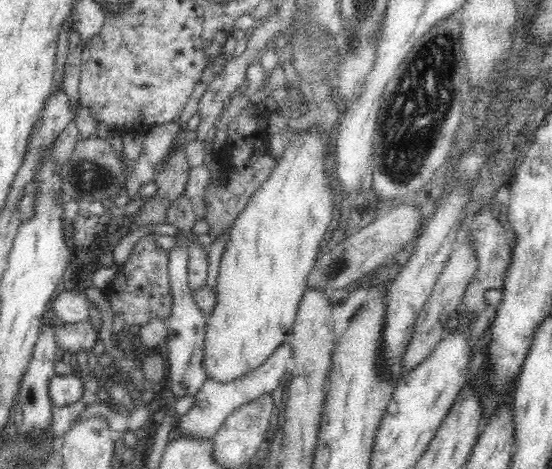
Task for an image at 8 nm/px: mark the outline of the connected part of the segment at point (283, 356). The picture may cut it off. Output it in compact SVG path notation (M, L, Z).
M289 341L278 346L274 353L256 369L248 371L246 375L240 375L238 379L230 381L230 383L220 383L215 379L206 378L204 385L195 395L193 406L183 416L177 417L177 429L180 435L186 438L202 438L211 440L216 434L217 429L226 421L226 418L232 411L236 411L240 405L250 403L254 399L258 399L262 393L274 391L283 377L288 374L291 360L293 357L292 349Z

